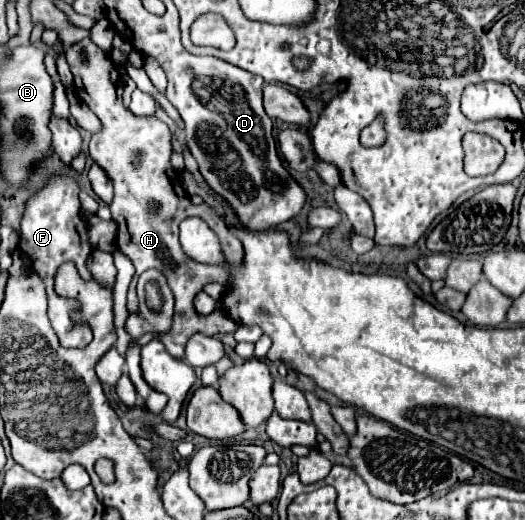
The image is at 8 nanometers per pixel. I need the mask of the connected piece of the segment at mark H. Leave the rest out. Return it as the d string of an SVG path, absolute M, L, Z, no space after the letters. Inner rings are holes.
M83 38L67 46L65 58L73 74L73 86L77 96L101 120L101 130L91 134L89 156L107 172L107 176L113 182L115 198L109 204L109 210L113 220L117 222L117 246L123 254L131 258L135 266L135 276L127 294L127 310L139 310L139 300L135 292L137 278L145 270L157 268L165 274L167 284L175 294L175 318L171 330L157 334L157 338L165 344L171 356L183 358L183 344L195 332L203 332L207 336L235 332L237 324L231 318L227 318L225 312L211 312L203 316L195 310L193 298L207 282L219 282L227 288L231 284L233 274L227 270L227 266L199 264L187 258L179 244L179 224L191 216L199 216L201 220L205 220L209 228L217 234L221 242L221 254L229 266L243 264L243 246L239 238L229 230L227 222L223 222L223 218L219 218L219 214L209 204L195 206L189 200L189 196L179 184L177 172L171 168L169 162L173 152L169 126L157 116L137 116L123 106L123 96L119 96L119 92L123 94L121 80L109 54L99 50L99 46L91 42L91 38Z

